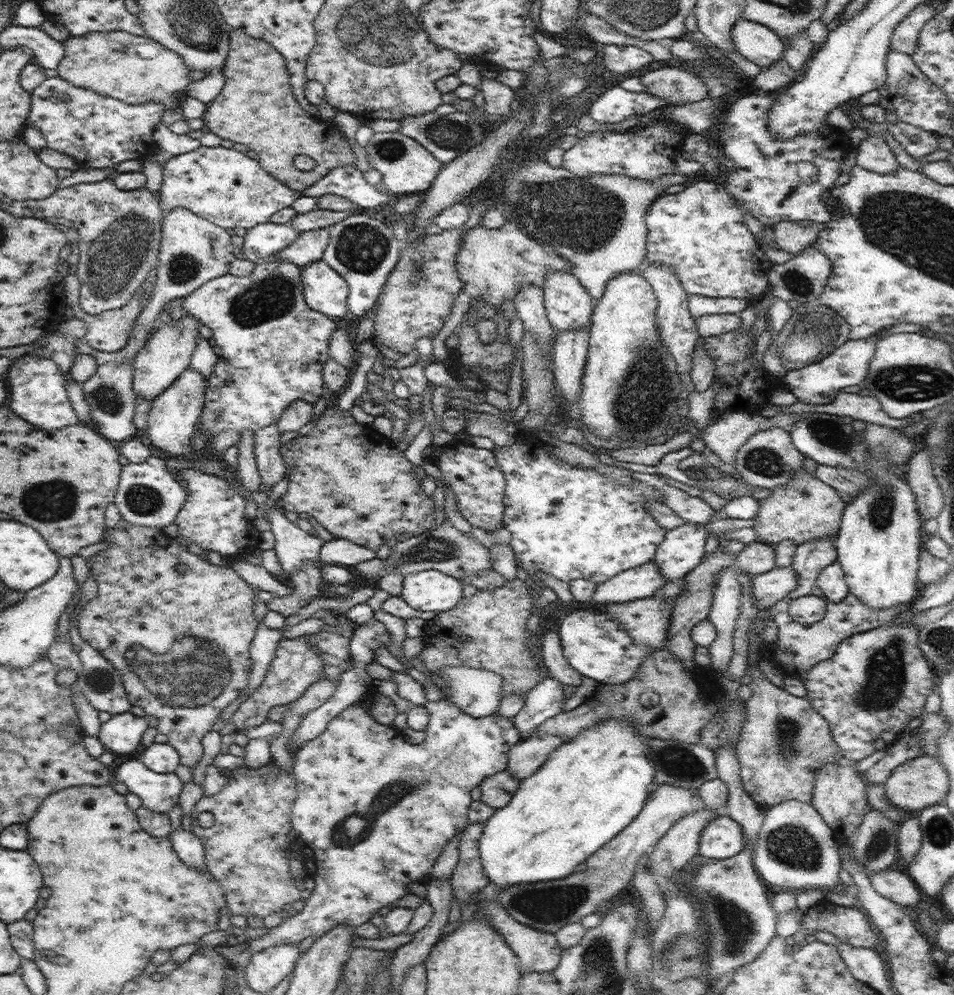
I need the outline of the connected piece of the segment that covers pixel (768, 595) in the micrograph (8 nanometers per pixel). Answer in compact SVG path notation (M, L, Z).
M774 568L768 573L752 575L752 600L759 610L770 608L776 602L783 600L788 593L796 589L796 573L794 568Z

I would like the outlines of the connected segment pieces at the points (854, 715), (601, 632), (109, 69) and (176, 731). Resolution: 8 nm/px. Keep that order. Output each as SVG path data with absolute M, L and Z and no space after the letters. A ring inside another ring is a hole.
M900 621L852 634L838 645L832 658L818 662L806 673L803 682L808 691L806 698L828 721L832 738L844 757L860 761L888 747L907 730L910 720L919 718L923 713L926 699L935 690L938 675L924 656L916 632L919 632L916 624Z
M579 610L566 616L557 634L561 638L563 655L582 675L593 678L599 685L624 684L633 677L643 663L643 658L652 652L649 646L640 646L626 633L611 613L605 614Z
M123 30L90 31L82 36L69 36L63 43L64 58L58 65L58 76L73 86L116 98L130 105L156 101L166 111L181 107L180 92L190 86L190 67L180 54L163 47L144 35Z
M121 518L119 524L111 531L105 532L102 540L108 542L110 548L100 551L89 562L90 577L94 577L96 583L98 583L98 596L84 605L78 614L77 628L79 635L114 665L114 668L121 674L122 686L130 705L140 706L147 714L158 719L158 732L164 734L169 740L168 743L178 751L181 764L190 767L193 772L203 757L202 737L207 732L212 731L212 725L219 720L222 710L230 706L248 686L247 682L251 673L251 666L253 665L249 650L258 629L253 598L256 598L256 595L261 595L261 591L246 584L242 577L230 566L214 566L214 564L211 564L211 560L202 560L200 555L190 553L176 538L169 537L162 529L132 525L131 522ZM181 564L186 567L184 572L176 570L176 567Z

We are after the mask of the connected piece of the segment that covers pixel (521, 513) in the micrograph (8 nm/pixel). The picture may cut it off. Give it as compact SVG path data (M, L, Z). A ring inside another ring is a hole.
M515 443L496 446L494 456L506 477L503 526L511 532L511 547L516 564L537 583L543 583L542 573L570 583L575 579L604 583L616 574L637 568L654 560L658 545L668 532L645 509L650 501L663 502L663 496L641 480L634 479L630 486L617 482L593 468L572 466L559 461L542 444Z

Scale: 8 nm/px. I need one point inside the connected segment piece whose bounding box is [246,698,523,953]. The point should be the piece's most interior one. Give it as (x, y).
(408, 800)

